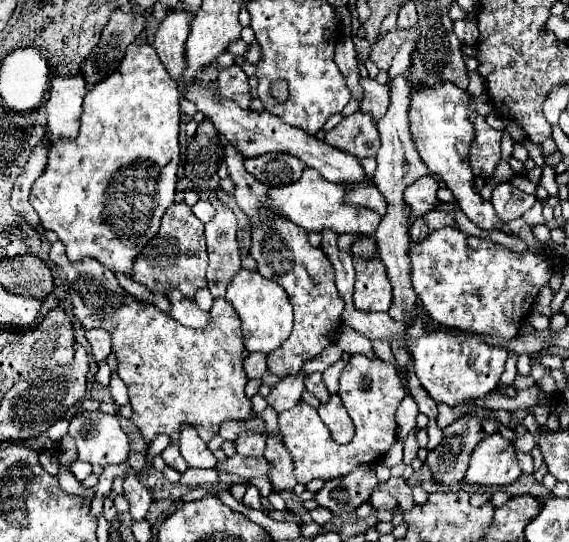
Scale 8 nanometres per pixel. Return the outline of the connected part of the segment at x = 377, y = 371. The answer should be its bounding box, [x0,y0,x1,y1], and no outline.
[278,355,406,485]

